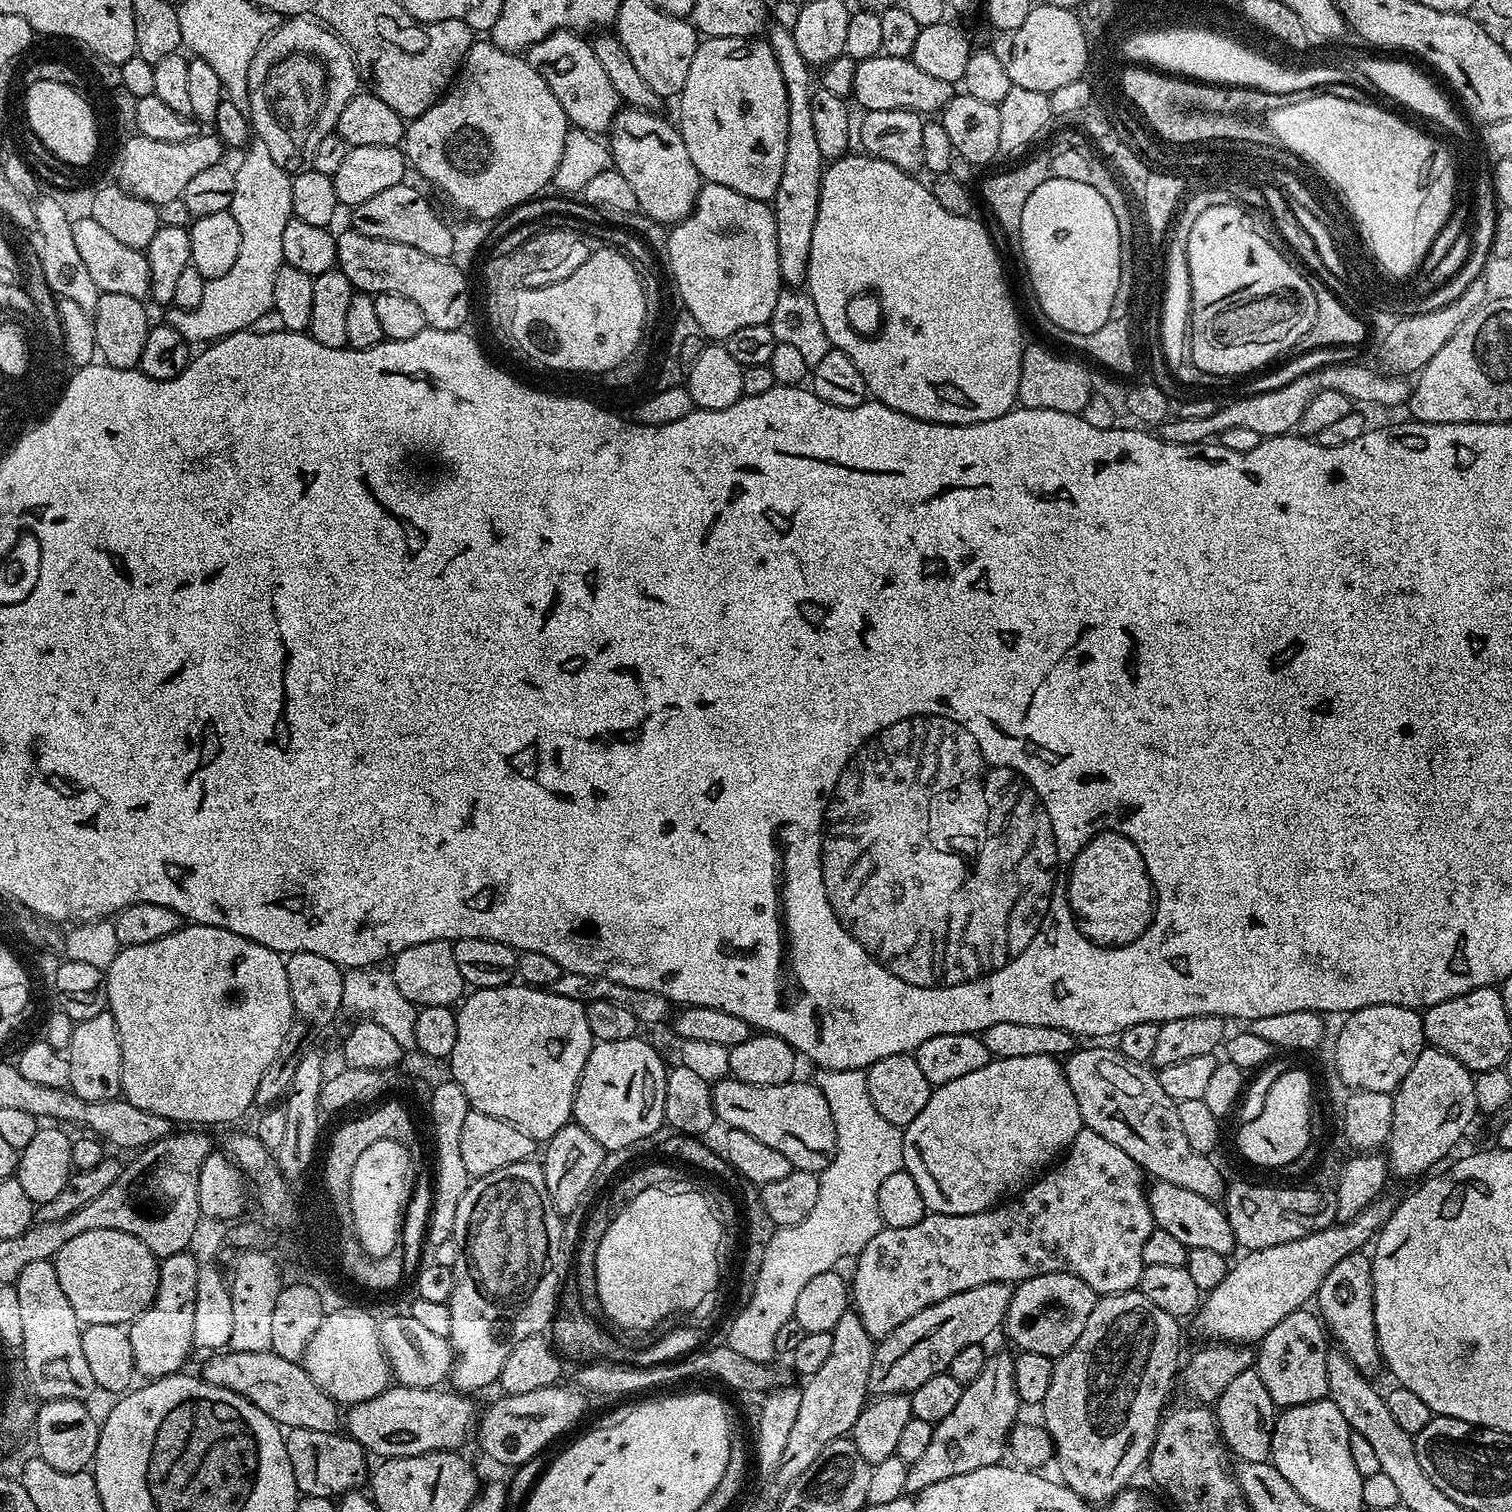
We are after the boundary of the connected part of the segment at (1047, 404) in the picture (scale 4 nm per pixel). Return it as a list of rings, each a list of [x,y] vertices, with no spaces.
[[[1029,343],[1022,354],[1022,370],[1018,374],[1019,407],[1055,412],[1083,413],[1086,402],[1094,395],[1092,376],[1076,360],[1067,360],[1040,344]]]

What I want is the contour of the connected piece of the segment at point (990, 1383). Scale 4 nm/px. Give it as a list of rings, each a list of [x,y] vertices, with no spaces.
[[[1004,1352],[989,1355],[982,1374],[978,1374],[978,1378],[965,1387],[962,1398],[958,1398],[958,1406],[933,1427],[930,1447],[920,1455],[918,1462],[908,1465],[905,1493],[915,1494],[926,1490],[926,1486],[934,1486],[934,1482],[946,1482],[946,1478],[1001,1463],[1006,1456],[1008,1434],[1017,1423],[1016,1415],[1020,1411],[1022,1405],[1014,1390],[1013,1357]]]

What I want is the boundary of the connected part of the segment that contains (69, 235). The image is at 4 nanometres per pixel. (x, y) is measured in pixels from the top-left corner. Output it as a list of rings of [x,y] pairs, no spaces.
[[[52,196],[35,197],[32,205],[36,226],[35,235],[40,235],[40,272],[44,275],[44,284],[53,292],[53,297],[72,301],[82,310],[94,314],[100,297],[100,287],[94,282],[90,270],[82,263],[82,254],[78,254],[78,246],[74,242],[72,229],[73,217]]]

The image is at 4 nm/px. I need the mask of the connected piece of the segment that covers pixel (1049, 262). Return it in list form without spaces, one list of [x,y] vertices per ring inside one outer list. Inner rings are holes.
[[[1066,178],[1042,182],[1042,186],[1038,186],[1030,198],[1026,198],[1026,206],[1022,206],[1018,247],[1028,267],[1031,295],[1055,325],[1074,334],[1094,334],[1094,330],[1110,323],[1110,306],[1118,293],[1122,263],[1120,243],[1122,237],[1114,210],[1110,210],[1110,202],[1106,202],[1099,188],[1091,182],[1074,182]]]

